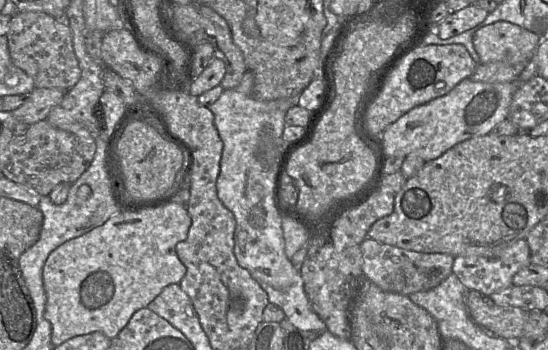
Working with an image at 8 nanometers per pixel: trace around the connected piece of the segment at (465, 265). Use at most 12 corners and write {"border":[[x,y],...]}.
{"border":[[526,238],[496,258],[454,257],[467,290],[491,296],[529,264]]}

